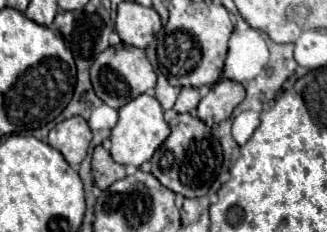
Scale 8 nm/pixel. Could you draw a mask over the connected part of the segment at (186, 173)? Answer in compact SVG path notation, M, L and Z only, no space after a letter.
M176 115L170 121L170 137L156 149L150 159L152 175L170 191L184 197L202 197L212 187L214 179L222 167L222 147L216 137L212 137L210 129L192 115Z

